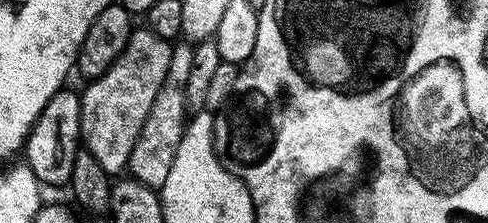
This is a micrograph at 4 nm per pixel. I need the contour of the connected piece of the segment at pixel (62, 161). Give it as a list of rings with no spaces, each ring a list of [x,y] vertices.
[[[63,90],[56,93],[36,118],[29,138],[26,139],[24,162],[32,170],[39,184],[69,185],[72,178],[72,166],[76,162],[76,154],[80,150],[82,139],[82,98],[77,91]]]

